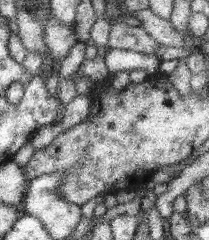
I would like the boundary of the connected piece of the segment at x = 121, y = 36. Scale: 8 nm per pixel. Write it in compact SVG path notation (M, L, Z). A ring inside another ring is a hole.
M119 22L112 25L108 47L109 49L127 49L144 54L155 54L161 45L141 26L129 26Z

